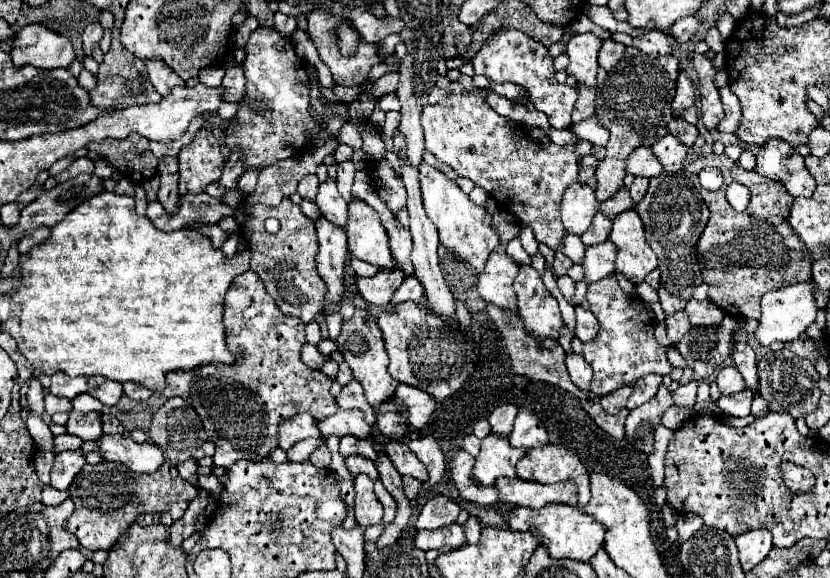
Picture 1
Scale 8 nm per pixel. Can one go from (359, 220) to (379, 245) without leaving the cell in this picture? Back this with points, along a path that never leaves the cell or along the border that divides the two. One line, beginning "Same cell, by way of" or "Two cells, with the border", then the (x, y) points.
Same cell, by way of (367, 235)

